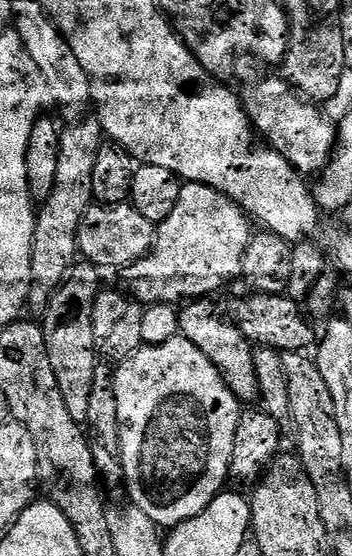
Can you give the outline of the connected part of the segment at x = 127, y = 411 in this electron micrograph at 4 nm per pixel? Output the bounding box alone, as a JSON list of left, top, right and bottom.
[114,337,242,529]

